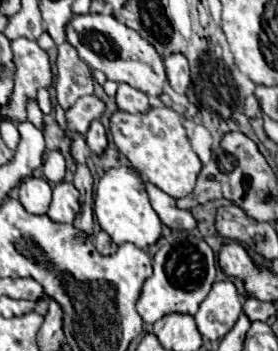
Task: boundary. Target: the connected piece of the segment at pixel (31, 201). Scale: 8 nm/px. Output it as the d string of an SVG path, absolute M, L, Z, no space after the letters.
M25 178L19 184L19 202L31 214L47 214L51 204L51 186L39 178Z

